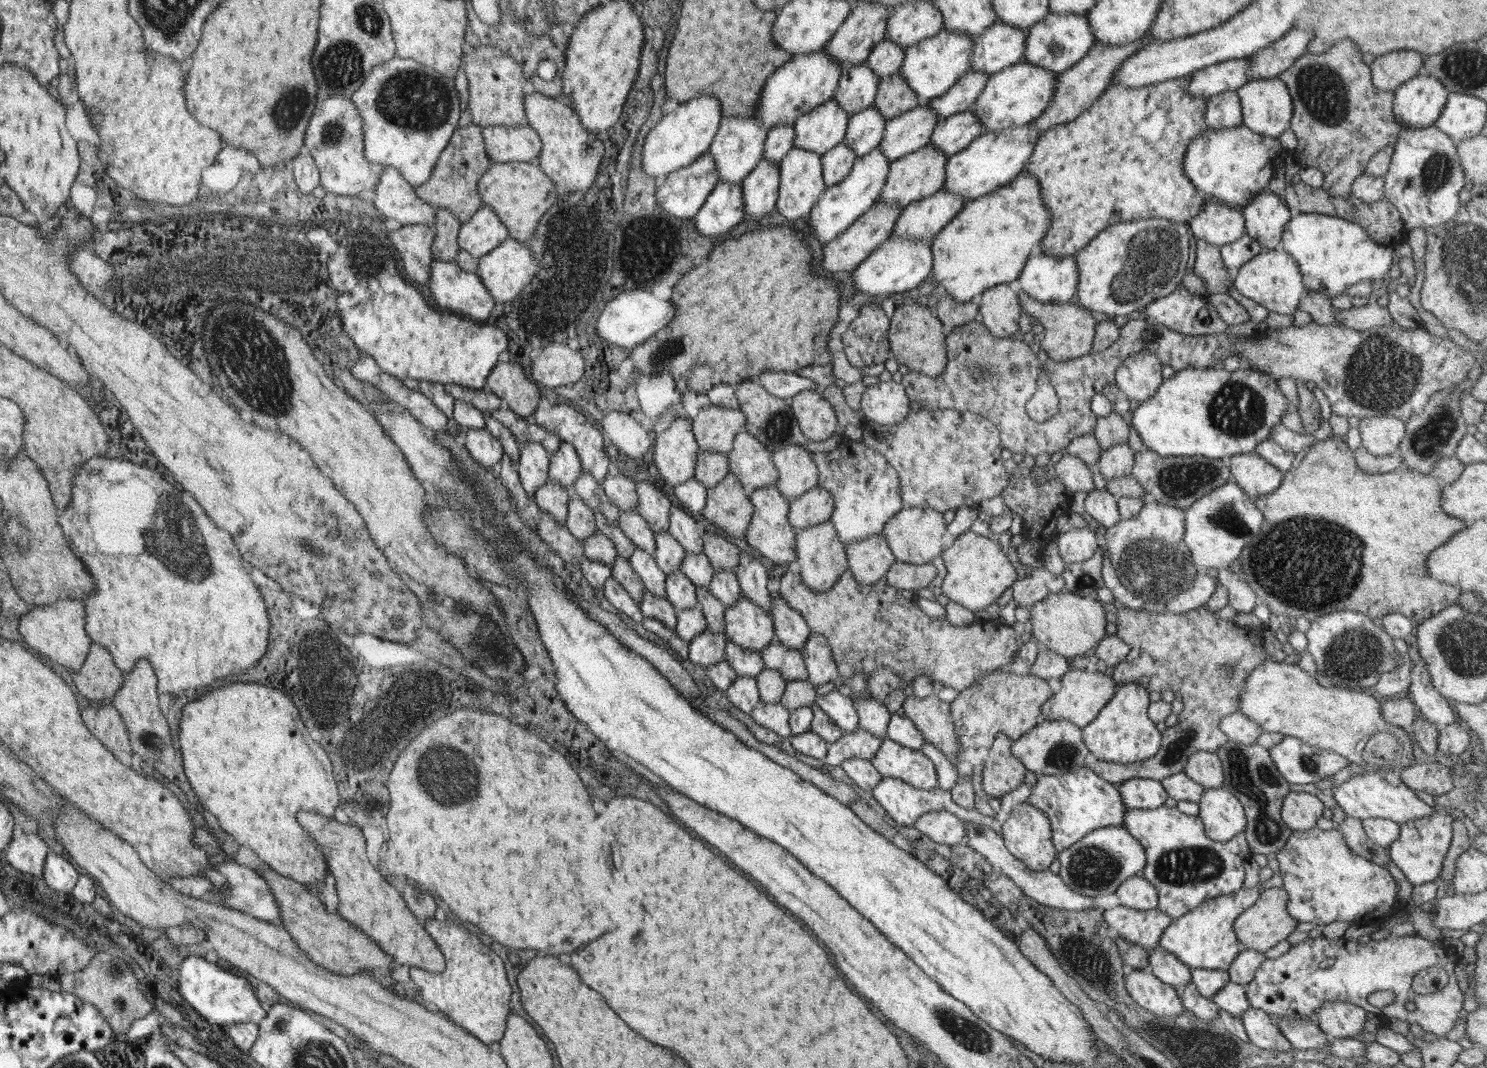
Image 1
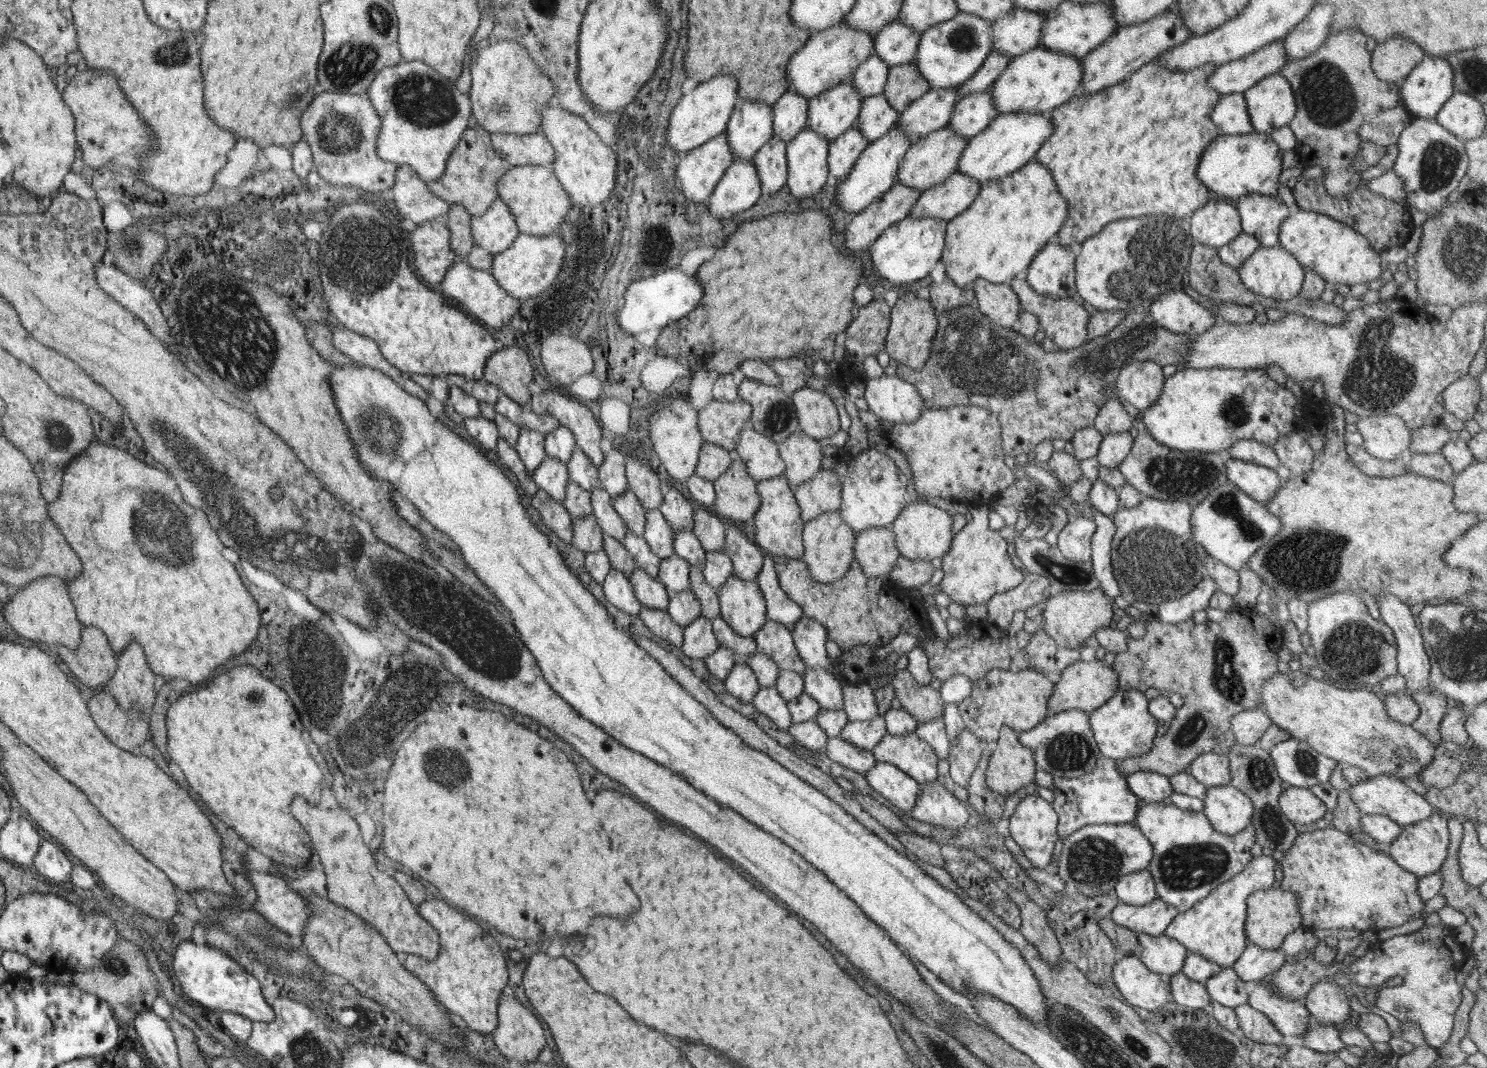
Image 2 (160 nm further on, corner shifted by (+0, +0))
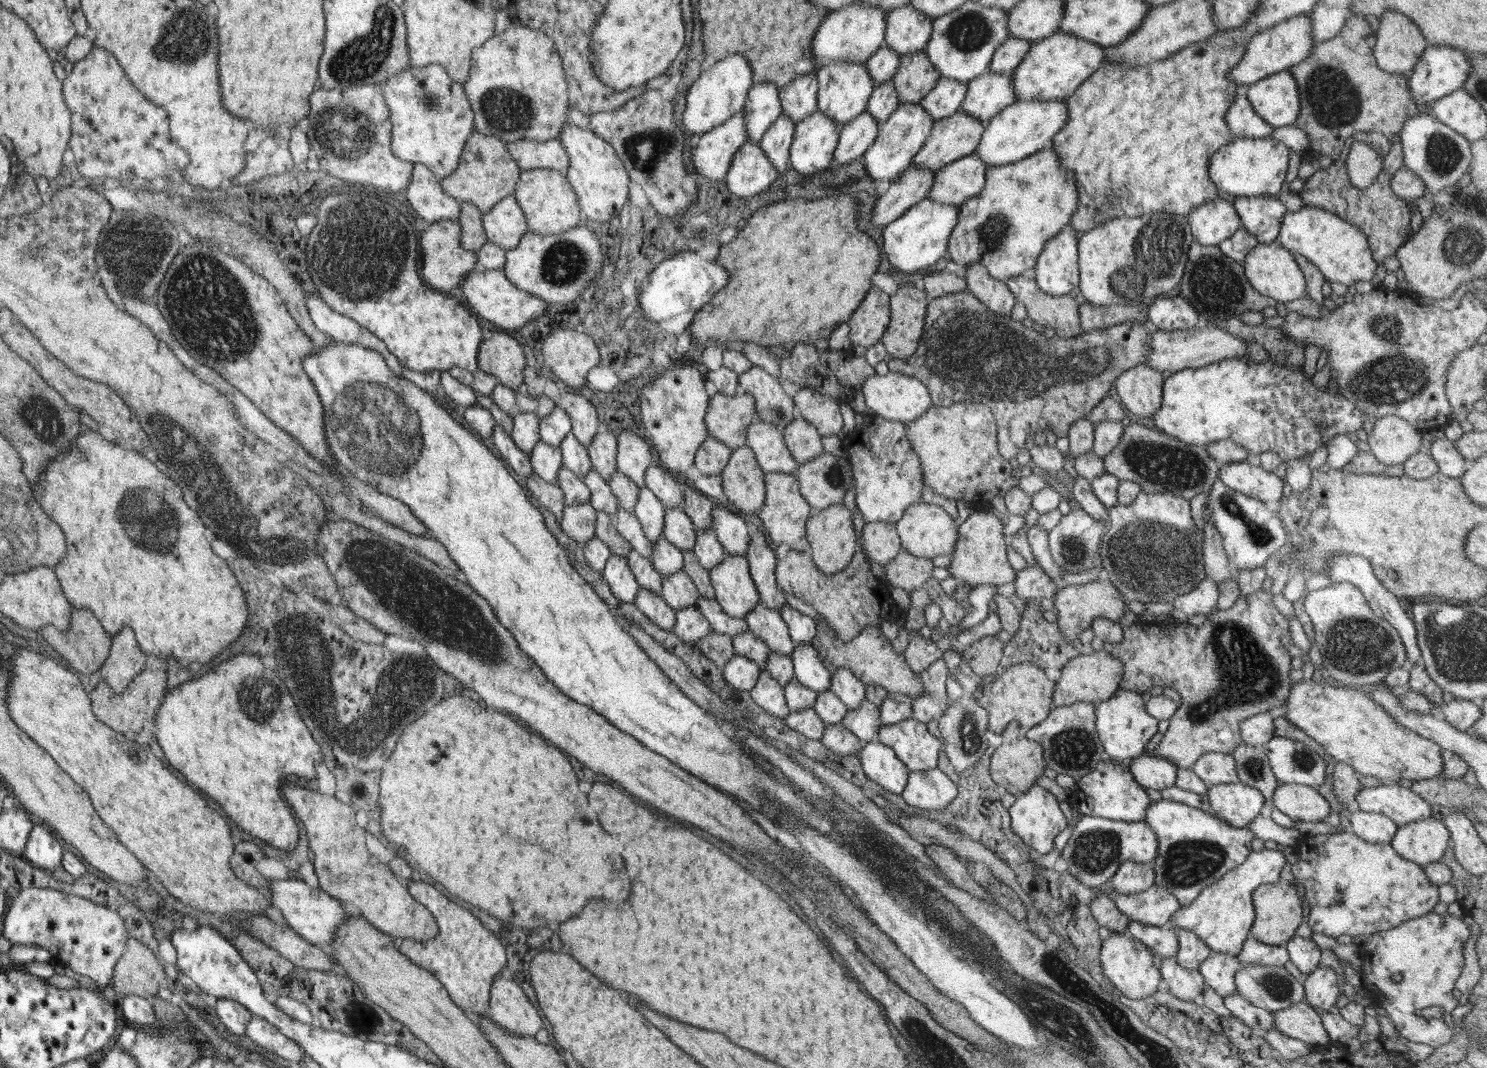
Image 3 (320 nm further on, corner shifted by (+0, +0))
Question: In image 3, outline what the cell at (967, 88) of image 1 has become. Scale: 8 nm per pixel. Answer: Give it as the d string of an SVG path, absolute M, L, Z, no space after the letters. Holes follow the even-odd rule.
M1009 36L994 52L987 73L1014 75L1031 46L1029 40Z

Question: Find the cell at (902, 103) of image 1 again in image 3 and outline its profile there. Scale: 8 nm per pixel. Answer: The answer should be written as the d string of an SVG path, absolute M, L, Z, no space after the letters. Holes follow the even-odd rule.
M922 50L900 58L900 65L891 81L900 102L918 103L936 87L940 79L940 74Z

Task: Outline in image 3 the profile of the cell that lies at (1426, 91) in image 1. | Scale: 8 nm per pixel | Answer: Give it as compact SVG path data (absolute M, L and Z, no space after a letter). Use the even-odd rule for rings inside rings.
M1428 44L1420 61L1408 75L1408 84L1414 101L1423 108L1440 100L1440 98L1444 98L1444 96L1448 96L1448 94L1452 94L1452 92L1463 89L1464 83L1470 75L1468 55L1466 52L1452 48L1452 46L1430 46Z

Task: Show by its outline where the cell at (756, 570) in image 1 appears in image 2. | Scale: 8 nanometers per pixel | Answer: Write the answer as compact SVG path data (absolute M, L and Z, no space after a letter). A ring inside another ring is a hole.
M728 520L725 521L725 528L725 554L732 560L733 572L745 581L756 581L757 572L764 564L762 552L746 538L741 525Z

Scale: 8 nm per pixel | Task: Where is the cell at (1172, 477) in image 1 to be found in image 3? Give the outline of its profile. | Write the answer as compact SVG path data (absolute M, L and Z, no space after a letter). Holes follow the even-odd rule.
M1138 420L1125 423L1124 432L1111 453L1103 456L1106 472L1120 481L1135 482L1147 493L1174 493L1190 500L1198 492L1210 491L1219 478L1221 464L1203 446L1189 445L1155 428L1146 427Z

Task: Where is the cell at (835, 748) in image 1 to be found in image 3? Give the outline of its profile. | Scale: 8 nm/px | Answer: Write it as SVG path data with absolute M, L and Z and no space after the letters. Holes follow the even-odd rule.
M864 699L856 710L847 711L841 723L863 744L876 741L879 728L882 726L879 707Z

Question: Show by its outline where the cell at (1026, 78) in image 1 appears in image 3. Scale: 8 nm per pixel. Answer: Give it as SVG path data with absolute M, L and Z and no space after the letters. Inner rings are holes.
M1057 31L1048 38L1035 42L1011 75L1016 100L1062 101L1070 97L1104 60L1104 47L1076 35Z

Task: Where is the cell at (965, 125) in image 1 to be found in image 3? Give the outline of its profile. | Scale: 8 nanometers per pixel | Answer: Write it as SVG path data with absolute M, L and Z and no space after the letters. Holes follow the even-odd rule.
M985 73L967 83L966 97L962 101L960 110L986 124L1004 108L1011 106L1015 100L1014 82L1011 75Z

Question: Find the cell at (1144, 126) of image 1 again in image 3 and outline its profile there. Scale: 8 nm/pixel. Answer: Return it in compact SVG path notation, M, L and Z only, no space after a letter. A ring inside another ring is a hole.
M1208 39L1202 40L1198 45L1189 46L1183 49L1181 52L1163 59L1162 61L1152 61L1144 66L1134 66L1134 68L1122 68L1118 64L1102 64L1101 67L1096 70L1095 74L1092 74L1091 78L1088 78L1070 97L1066 99L1068 108L1068 121L1063 127L1060 133L1056 133L1051 145L1061 158L1061 165L1066 169L1072 170L1075 174L1074 182L1076 182L1076 188L1080 194L1078 194L1079 206L1072 215L1070 226L1077 232L1085 233L1094 227L1097 227L1102 222L1111 221L1112 218L1118 218L1118 216L1142 216L1142 214L1150 214L1150 212L1172 212L1176 215L1188 216L1192 210L1197 206L1209 203L1218 198L1219 190L1214 185L1214 182L1209 177L1209 162L1211 156L1218 152L1223 146L1226 146L1230 141L1234 139L1228 126L1226 126L1226 113L1230 109L1230 105L1233 103L1234 97L1240 91L1228 78L1230 70L1240 65L1242 57L1244 57L1245 48L1220 48L1220 46L1214 46L1214 43Z

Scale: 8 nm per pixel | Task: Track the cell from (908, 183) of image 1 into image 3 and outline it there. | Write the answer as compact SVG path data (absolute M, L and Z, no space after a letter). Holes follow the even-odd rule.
M959 110L950 118L934 122L923 147L913 158L918 165L934 172L956 159L975 152L984 133L985 124Z

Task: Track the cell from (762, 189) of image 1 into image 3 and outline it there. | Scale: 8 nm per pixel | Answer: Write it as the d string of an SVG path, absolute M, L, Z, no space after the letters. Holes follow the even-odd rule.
M782 114L759 140L775 169L782 174L788 168L789 148L794 136L795 124Z

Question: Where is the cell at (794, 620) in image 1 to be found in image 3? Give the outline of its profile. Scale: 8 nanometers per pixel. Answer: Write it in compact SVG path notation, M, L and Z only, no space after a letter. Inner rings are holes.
M750 527L750 544L748 544L746 559L752 580L758 590L761 603L779 612L779 608L787 601L777 585L775 568L778 561L775 558L774 547L770 545L764 533L755 527Z

